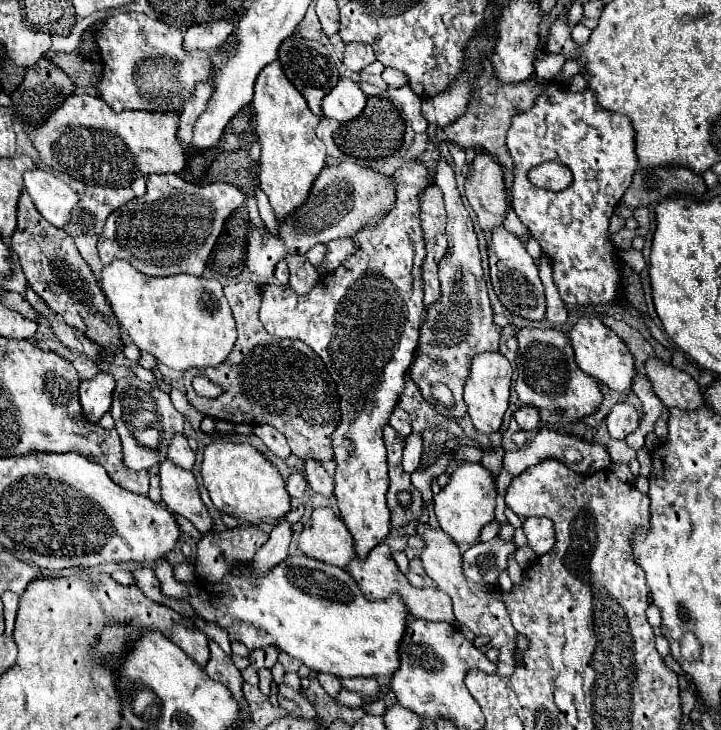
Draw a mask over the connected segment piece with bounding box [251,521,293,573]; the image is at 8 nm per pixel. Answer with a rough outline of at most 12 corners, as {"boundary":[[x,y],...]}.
{"boundary":[[291,525],[273,529],[251,565],[265,573],[289,555]]}

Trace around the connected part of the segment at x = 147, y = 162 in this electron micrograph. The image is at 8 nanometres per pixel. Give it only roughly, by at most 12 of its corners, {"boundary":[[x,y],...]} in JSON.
{"boundary":[[69,95],[23,129],[47,167],[129,187],[179,173],[177,113]]}

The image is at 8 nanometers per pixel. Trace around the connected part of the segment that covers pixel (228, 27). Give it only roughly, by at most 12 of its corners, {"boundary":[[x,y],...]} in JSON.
{"boundary":[[227,19],[191,25],[185,51],[215,51],[233,33]]}

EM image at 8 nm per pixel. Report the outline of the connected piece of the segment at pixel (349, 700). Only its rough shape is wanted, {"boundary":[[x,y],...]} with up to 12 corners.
{"boundary":[[347,689],[335,697],[339,705],[357,709],[361,697]]}

